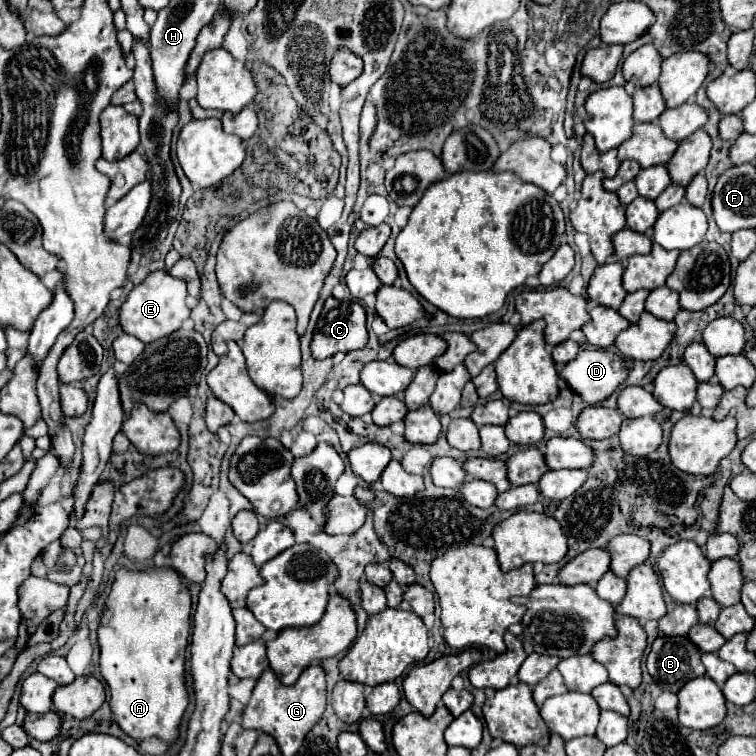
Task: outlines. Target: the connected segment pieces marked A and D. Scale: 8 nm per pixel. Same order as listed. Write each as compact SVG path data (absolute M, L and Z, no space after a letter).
M118 570L112 584L112 592L106 600L106 610L98 628L100 644L100 672L110 688L110 708L118 726L138 744L146 738L160 738L166 744L176 744L180 738L182 716L188 708L186 690L186 648L190 636L190 594L182 578L170 570L148 570L148 572L128 572Z
M580 350L578 356L562 368L560 378L566 380L584 402L598 404L626 382L628 366L610 350Z

